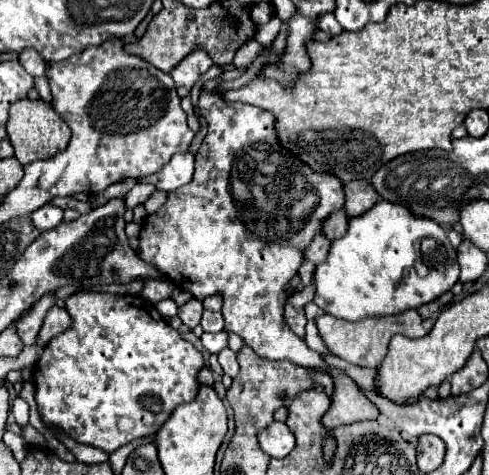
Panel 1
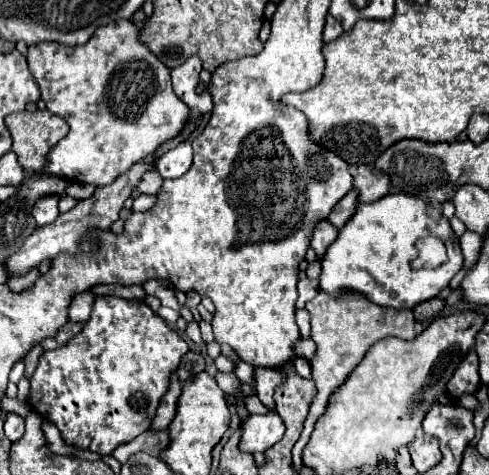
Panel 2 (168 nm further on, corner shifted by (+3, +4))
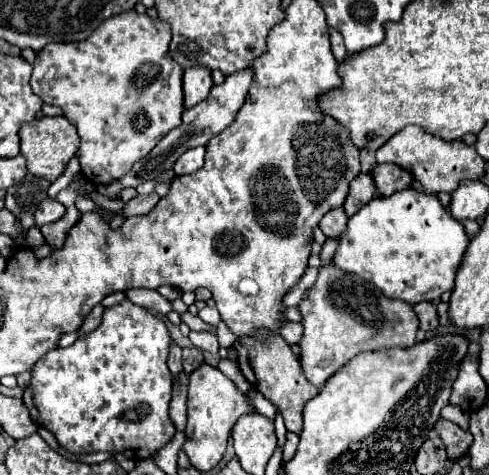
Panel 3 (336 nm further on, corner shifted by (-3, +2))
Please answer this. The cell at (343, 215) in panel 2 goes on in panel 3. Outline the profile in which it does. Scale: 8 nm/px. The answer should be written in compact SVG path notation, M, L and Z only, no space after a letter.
M360 173L352 183L350 183L350 191L344 203L344 209L348 213L348 217L352 217L354 213L358 213L358 209L362 205L366 205L372 197L376 195L376 185L370 173Z

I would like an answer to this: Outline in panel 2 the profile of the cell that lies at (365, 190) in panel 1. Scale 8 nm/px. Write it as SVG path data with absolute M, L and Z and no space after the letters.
M360 165L354 175L354 189L358 193L360 203L372 203L378 201L388 193L390 181L386 173L374 169L372 165Z

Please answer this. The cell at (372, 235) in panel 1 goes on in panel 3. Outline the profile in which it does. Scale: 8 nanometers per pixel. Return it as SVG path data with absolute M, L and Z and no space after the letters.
M404 189L390 197L374 197L350 217L348 229L340 235L334 265L374 283L390 299L416 305L452 291L468 243L464 225L450 215L436 195Z

